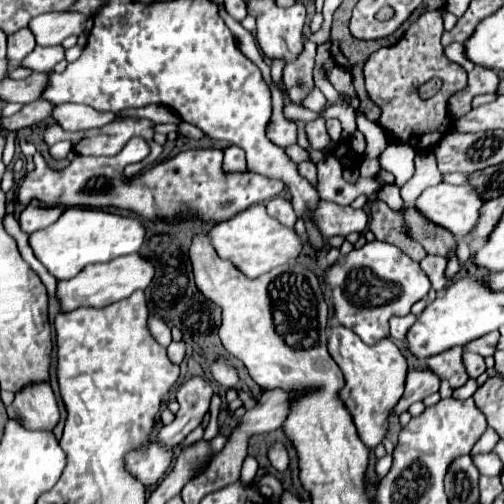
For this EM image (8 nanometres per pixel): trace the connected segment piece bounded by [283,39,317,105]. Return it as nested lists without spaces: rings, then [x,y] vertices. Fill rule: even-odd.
[[[307,39],[303,45],[303,53],[283,69],[283,85],[285,85],[287,97],[297,105],[313,89],[311,71],[315,63],[315,49],[317,45]]]

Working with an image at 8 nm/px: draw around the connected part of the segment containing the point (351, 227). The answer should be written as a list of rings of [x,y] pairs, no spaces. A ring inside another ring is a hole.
[[[319,201],[319,207],[313,217],[325,239],[331,239],[335,235],[347,237],[353,231],[361,233],[369,225],[369,215],[365,209],[343,207],[329,201]]]

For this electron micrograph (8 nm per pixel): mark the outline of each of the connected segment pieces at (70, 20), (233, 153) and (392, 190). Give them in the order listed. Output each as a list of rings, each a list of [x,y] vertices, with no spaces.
[[[45,13],[35,19],[31,19],[29,29],[35,35],[37,45],[41,47],[53,47],[61,45],[61,41],[69,35],[81,35],[91,29],[93,21],[91,17],[85,17],[81,13]]]
[[[231,145],[223,153],[225,153],[225,159],[223,159],[223,171],[225,173],[243,173],[243,171],[249,171],[247,161],[245,161],[245,151],[241,147]]]
[[[393,185],[393,187],[389,187],[387,191],[383,191],[383,201],[385,201],[391,209],[403,207],[405,203],[403,203],[401,197],[399,197],[399,185]]]

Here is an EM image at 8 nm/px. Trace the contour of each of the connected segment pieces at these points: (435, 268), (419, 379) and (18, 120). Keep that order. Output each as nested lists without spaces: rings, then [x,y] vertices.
[[[427,255],[419,265],[429,275],[435,291],[441,291],[441,289],[445,289],[451,283],[451,279],[443,277],[443,271],[447,267],[447,263],[445,263],[443,257],[439,257],[439,255]]]
[[[411,369],[407,373],[407,383],[405,383],[405,393],[401,397],[401,401],[395,407],[395,415],[407,411],[407,407],[415,401],[421,401],[425,397],[429,397],[431,393],[437,393],[439,389],[439,377],[435,377],[435,373],[429,373],[425,369]]]
[[[39,99],[35,103],[23,105],[19,113],[15,113],[9,119],[1,119],[1,123],[9,131],[21,129],[21,127],[33,127],[33,125],[37,125],[41,121],[47,121],[51,117],[51,109],[53,109],[51,103],[47,103],[45,99]]]

